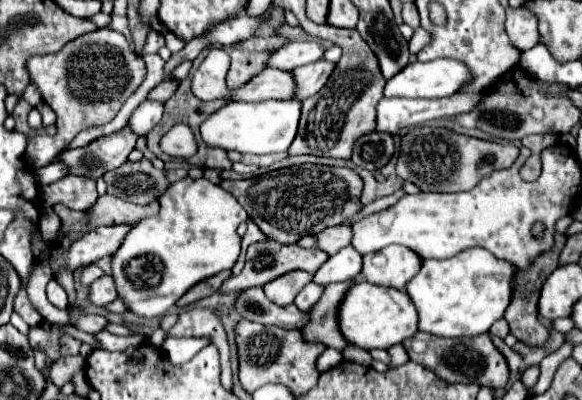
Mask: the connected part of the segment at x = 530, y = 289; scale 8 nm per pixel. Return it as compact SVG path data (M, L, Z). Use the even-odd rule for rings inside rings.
M556 233L556 243L554 243L554 249L550 249L548 253L542 253L528 271L518 271L516 273L516 283L514 283L514 297L512 297L512 303L510 307L506 309L504 313L504 319L508 321L510 325L510 333L522 341L524 345L528 347L542 347L546 341L548 341L548 329L540 323L538 319L538 297L540 297L540 289L544 285L544 281L550 277L550 273L558 267L558 255L562 251L566 243L566 235L560 235Z

